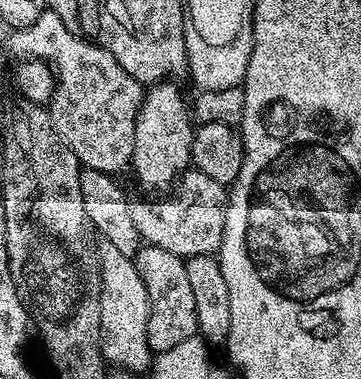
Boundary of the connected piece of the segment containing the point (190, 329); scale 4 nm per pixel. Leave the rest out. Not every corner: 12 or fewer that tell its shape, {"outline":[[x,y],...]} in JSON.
{"outline":[[144,245],[134,262],[150,297],[153,353],[197,334],[184,260]]}

